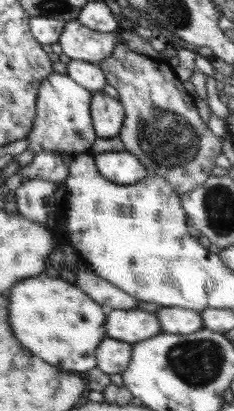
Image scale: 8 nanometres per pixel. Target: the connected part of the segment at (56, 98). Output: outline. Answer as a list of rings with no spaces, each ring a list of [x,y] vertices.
[[[55,72],[40,87],[41,100],[37,100],[36,104],[37,128],[32,128],[33,136],[26,136],[27,148],[34,154],[42,150],[64,153],[69,156],[88,152],[99,137],[91,116],[91,103],[94,94],[83,85],[77,84],[68,75]]]

